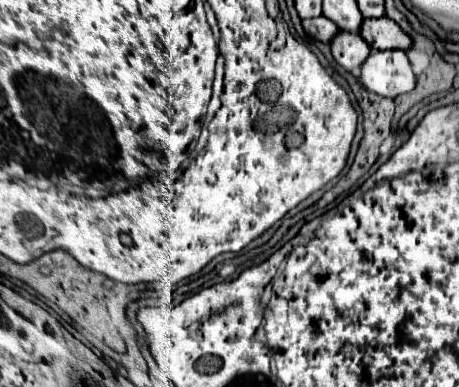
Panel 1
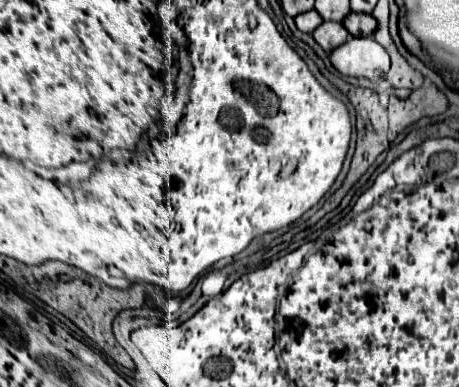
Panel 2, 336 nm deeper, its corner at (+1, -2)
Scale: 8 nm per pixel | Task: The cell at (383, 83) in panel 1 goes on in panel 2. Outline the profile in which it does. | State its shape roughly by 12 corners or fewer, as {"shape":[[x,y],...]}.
{"shape":[[349,38],[331,64],[343,76],[377,80],[391,58],[373,38]]}

